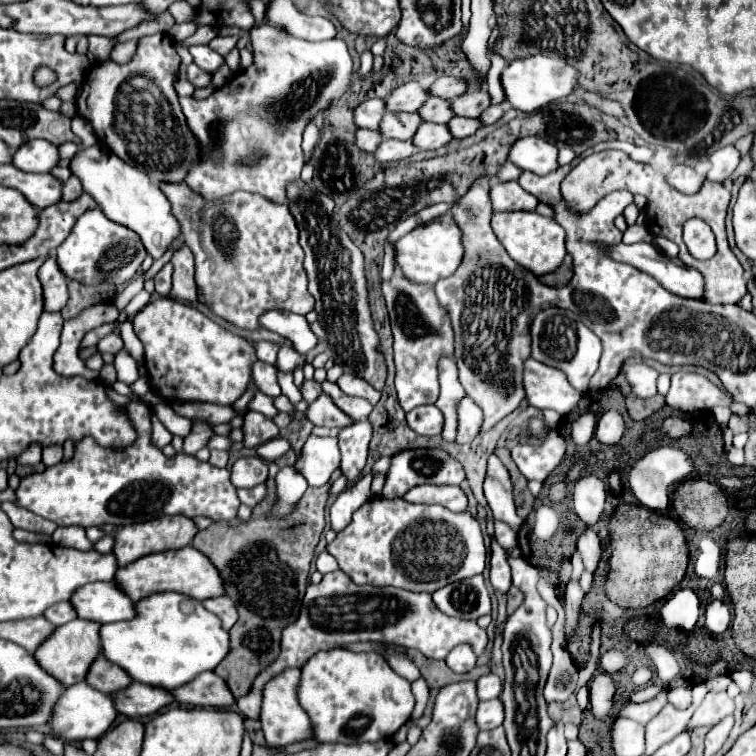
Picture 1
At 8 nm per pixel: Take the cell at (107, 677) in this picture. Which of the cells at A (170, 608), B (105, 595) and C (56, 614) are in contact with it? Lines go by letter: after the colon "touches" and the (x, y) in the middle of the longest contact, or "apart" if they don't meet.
A: touches (118, 666)
B: apart
C: apart

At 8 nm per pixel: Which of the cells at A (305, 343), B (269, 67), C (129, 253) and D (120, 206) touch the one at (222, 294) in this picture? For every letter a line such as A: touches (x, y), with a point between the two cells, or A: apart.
A: touches (281, 311)
B: touches (231, 194)
C: apart
D: touches (171, 210)

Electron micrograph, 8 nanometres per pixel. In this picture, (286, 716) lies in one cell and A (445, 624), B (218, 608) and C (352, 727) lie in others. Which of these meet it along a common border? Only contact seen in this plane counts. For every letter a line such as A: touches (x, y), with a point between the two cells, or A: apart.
A: touches (280, 673)
B: apart
C: touches (302, 707)

